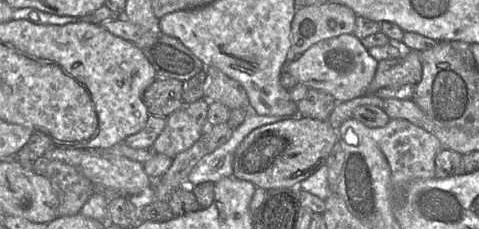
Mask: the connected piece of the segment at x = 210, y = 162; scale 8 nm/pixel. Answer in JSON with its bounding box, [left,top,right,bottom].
[187,114,303,186]

